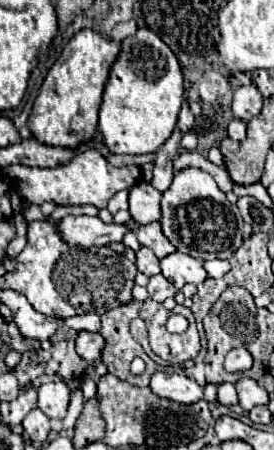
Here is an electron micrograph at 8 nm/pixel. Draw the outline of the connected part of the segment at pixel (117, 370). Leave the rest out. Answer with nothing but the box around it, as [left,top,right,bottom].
[102,311,158,385]

